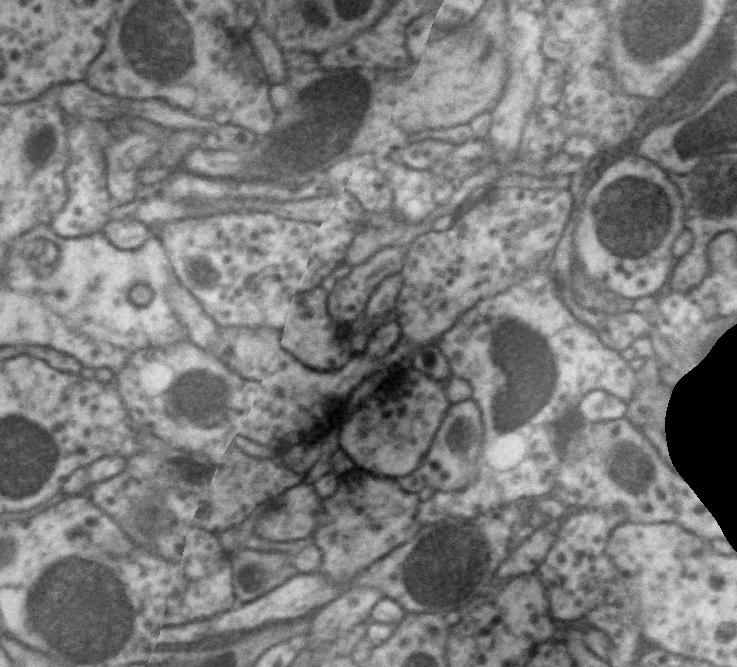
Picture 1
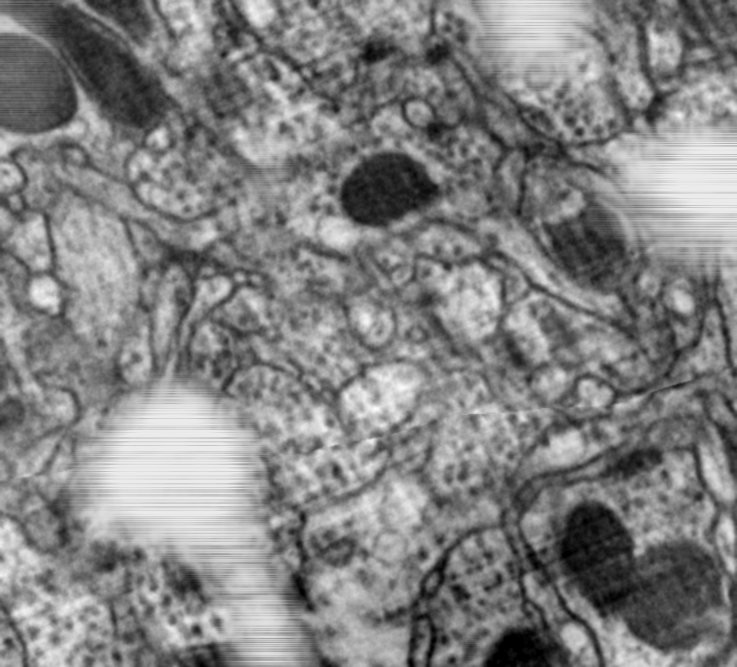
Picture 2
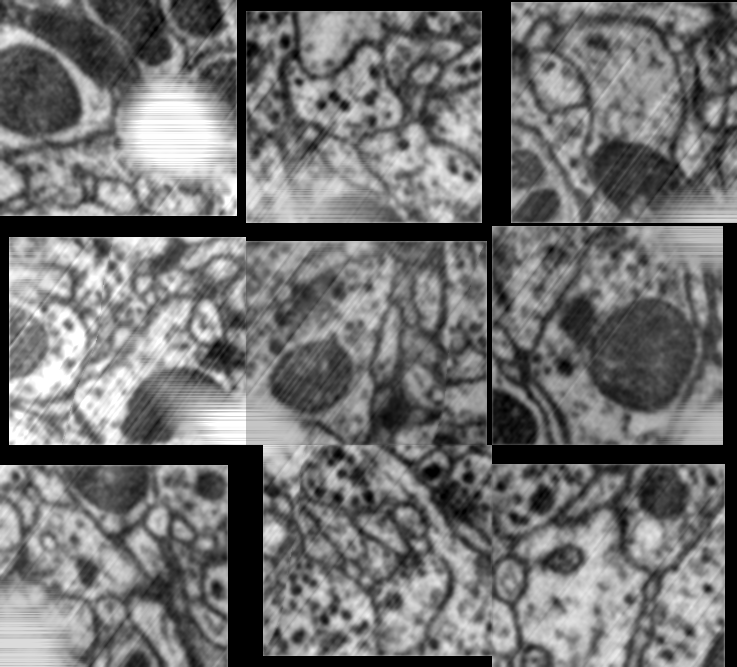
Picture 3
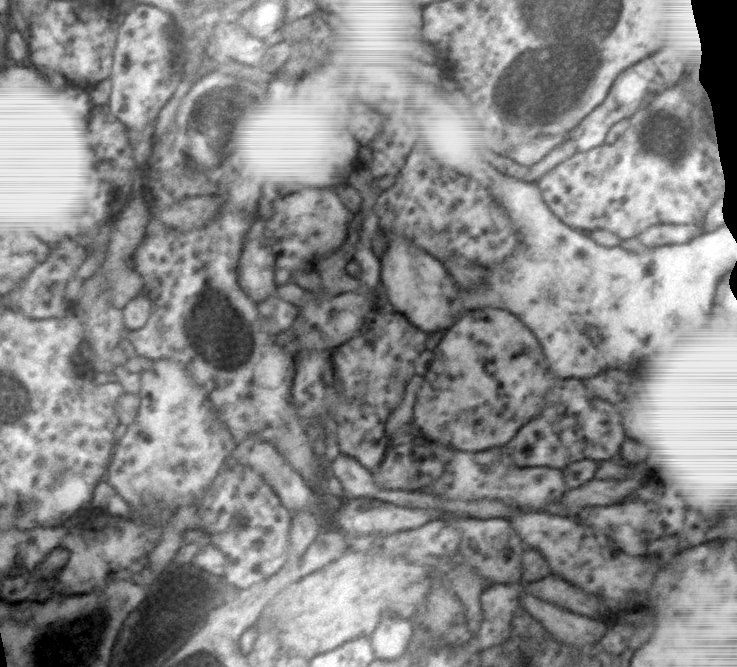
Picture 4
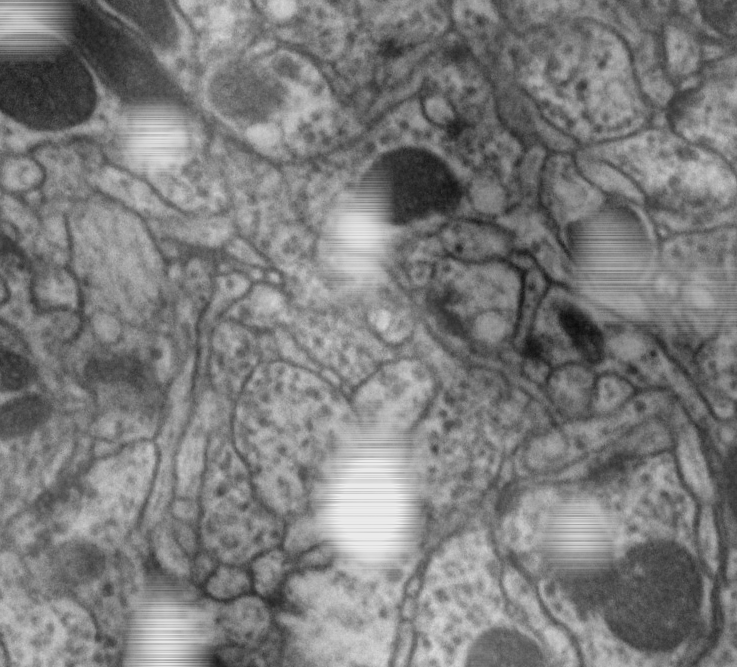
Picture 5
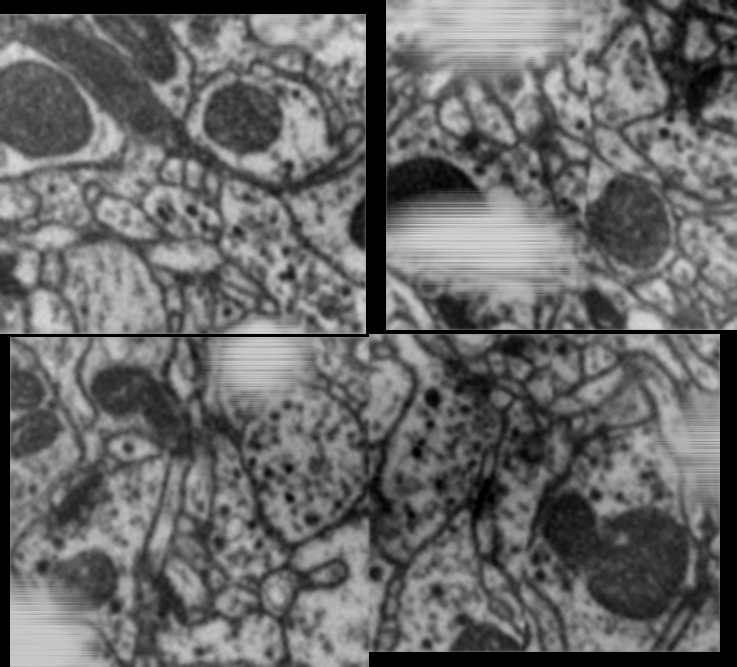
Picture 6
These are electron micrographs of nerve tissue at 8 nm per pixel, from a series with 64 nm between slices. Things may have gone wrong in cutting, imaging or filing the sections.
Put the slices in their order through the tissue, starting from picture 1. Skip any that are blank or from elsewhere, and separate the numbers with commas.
1, 3, 6, 5, 2, 4

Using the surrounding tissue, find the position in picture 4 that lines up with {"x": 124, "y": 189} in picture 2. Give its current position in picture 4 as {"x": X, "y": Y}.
{"x": 271, "y": 585}

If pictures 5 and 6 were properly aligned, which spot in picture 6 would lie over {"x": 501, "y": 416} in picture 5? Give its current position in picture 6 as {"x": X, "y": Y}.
{"x": 482, "y": 415}

